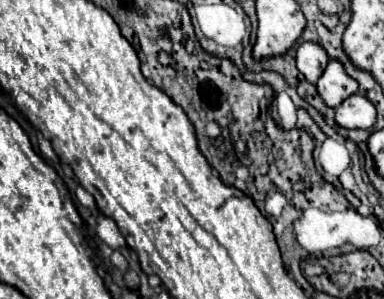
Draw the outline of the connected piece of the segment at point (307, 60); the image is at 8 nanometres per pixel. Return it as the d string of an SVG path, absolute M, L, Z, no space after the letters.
M304 41L300 43L298 51L296 51L296 63L298 69L304 73L304 77L310 83L316 83L318 77L322 75L322 71L328 65L328 53L322 45L316 45L316 41Z

